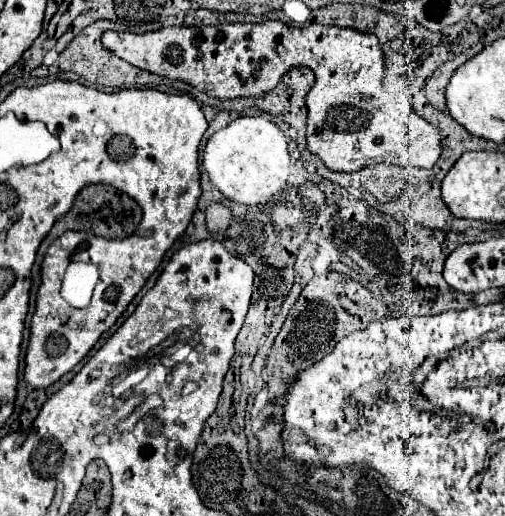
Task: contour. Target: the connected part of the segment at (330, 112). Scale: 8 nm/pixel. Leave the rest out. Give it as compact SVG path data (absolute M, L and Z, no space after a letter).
M264 21L264 23L222 23L222 25L216 25L216 27L194 27L194 29L188 29L188 27L162 27L156 31L148 31L148 33L128 33L128 31L106 31L102 35L102 45L110 51L114 51L118 57L122 57L124 61L140 67L140 69L146 69L150 73L158 73L162 77L168 77L168 79L180 79L180 81L186 81L190 83L192 87L196 87L198 91L204 91L206 95L210 97L220 97L220 99L234 99L234 97L256 97L260 93L266 93L279 83L281 76L284 75L290 69L290 67L296 67L296 65L306 65L314 71L316 75L316 81L310 89L310 93L306 95L306 109L308 109L308 133L306 133L306 139L308 139L308 149L322 159L322 163L326 167L330 167L332 171L344 171L344 173L350 173L350 171L358 171L358 169L364 169L364 167L370 167L370 165L387 165L388 167L406 167L406 165L412 165L412 167L420 167L420 169L428 169L432 167L438 157L440 157L440 135L438 131L428 123L424 121L422 117L418 117L418 113L414 111L414 107L410 103L392 103L392 99L386 95L384 91L384 85L382 85L382 79L384 79L384 59L382 59L382 51L380 51L380 43L378 43L378 37L372 35L372 33L362 33L358 29L350 29L350 27L336 27L336 25L308 25L304 29L300 27L290 27L282 21Z

